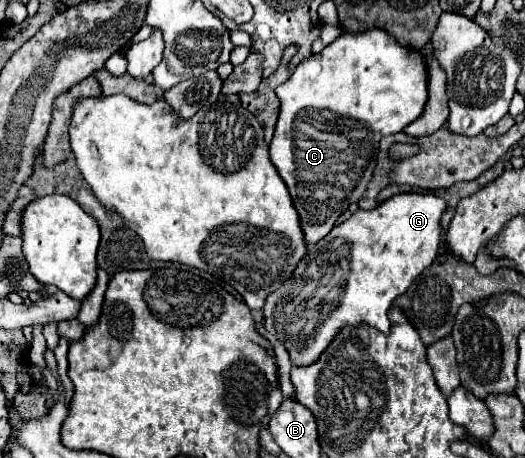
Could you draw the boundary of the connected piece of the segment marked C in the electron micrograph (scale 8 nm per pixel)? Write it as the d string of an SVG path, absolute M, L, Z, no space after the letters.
M346 31L320 53L304 59L292 77L276 89L276 95L282 107L270 143L270 161L292 195L304 241L314 245L330 233L336 219L350 207L350 203L356 203L362 197L376 167L380 139L402 131L422 115L428 99L426 59L420 51L400 45L392 35L388 35L388 31Z

